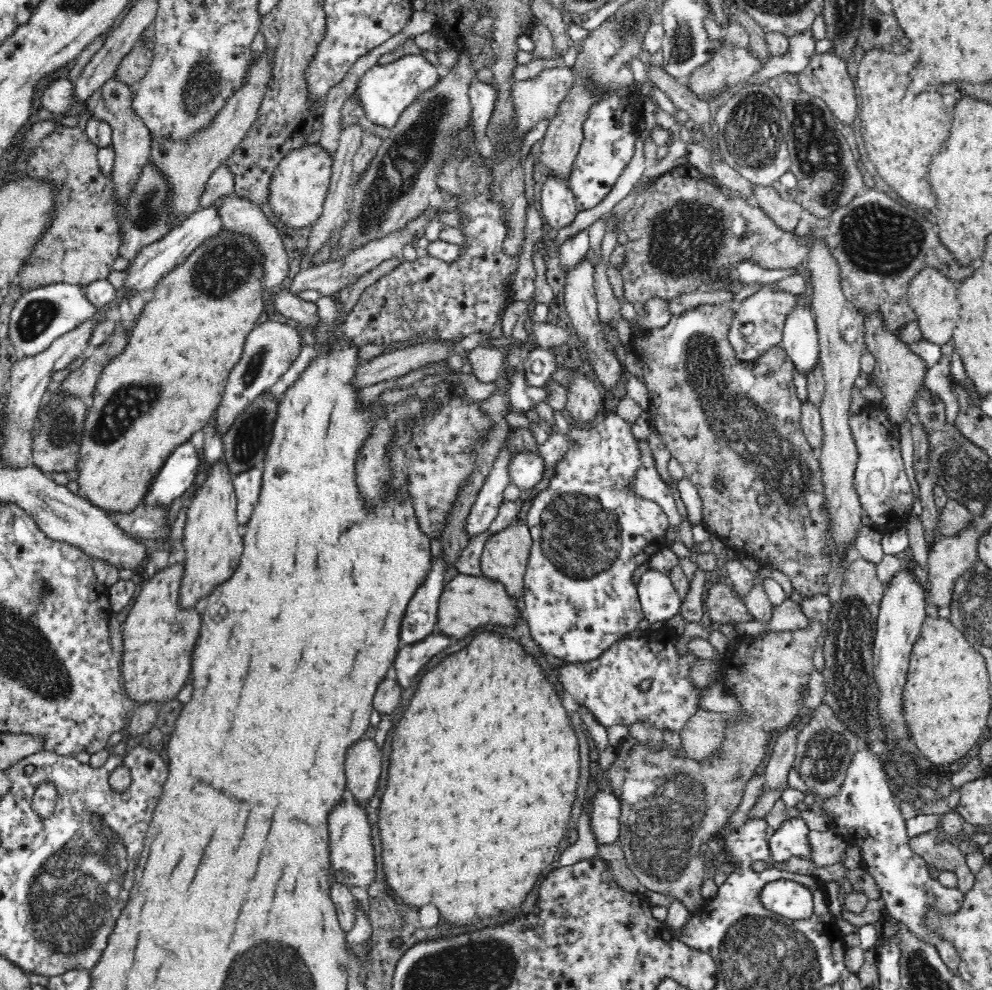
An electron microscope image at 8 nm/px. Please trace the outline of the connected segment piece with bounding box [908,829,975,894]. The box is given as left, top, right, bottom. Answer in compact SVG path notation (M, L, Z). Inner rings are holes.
M932 829L908 840L910 849L914 854L922 857L929 866L935 866L940 871L950 871L957 876L957 888L966 894L973 886L975 875L970 872L964 859L964 854L958 849L958 845L950 843L938 843L936 832Z

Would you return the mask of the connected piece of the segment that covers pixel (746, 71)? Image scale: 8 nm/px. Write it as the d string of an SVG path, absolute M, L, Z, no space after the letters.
M723 37L714 41L714 54L687 79L690 90L702 99L704 94L720 92L726 84L740 84L764 66L763 60Z

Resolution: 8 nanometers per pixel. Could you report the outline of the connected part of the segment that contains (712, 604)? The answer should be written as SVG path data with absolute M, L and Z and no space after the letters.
M715 584L708 590L705 599L706 610L714 624L728 624L728 622L752 622L750 614L742 599L724 584Z

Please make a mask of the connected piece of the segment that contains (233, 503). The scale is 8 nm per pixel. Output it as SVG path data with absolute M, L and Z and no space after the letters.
M221 457L209 468L209 472L187 508L184 537L179 542L185 548L185 567L179 594L182 608L194 606L202 596L209 595L218 584L226 582L243 553L243 536L238 532L237 496L230 468Z

